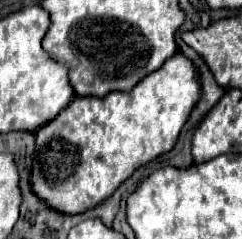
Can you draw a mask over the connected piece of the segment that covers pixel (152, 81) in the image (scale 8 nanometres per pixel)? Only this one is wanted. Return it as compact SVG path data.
M175 54L165 60L165 64L145 76L131 88L129 94L113 92L103 98L77 96L57 118L35 132L37 138L37 158L33 164L33 190L37 196L45 198L49 206L65 214L81 214L89 208L99 206L107 200L139 166L155 160L157 156L169 152L177 136L187 122L191 110L201 98L201 78L189 58Z

